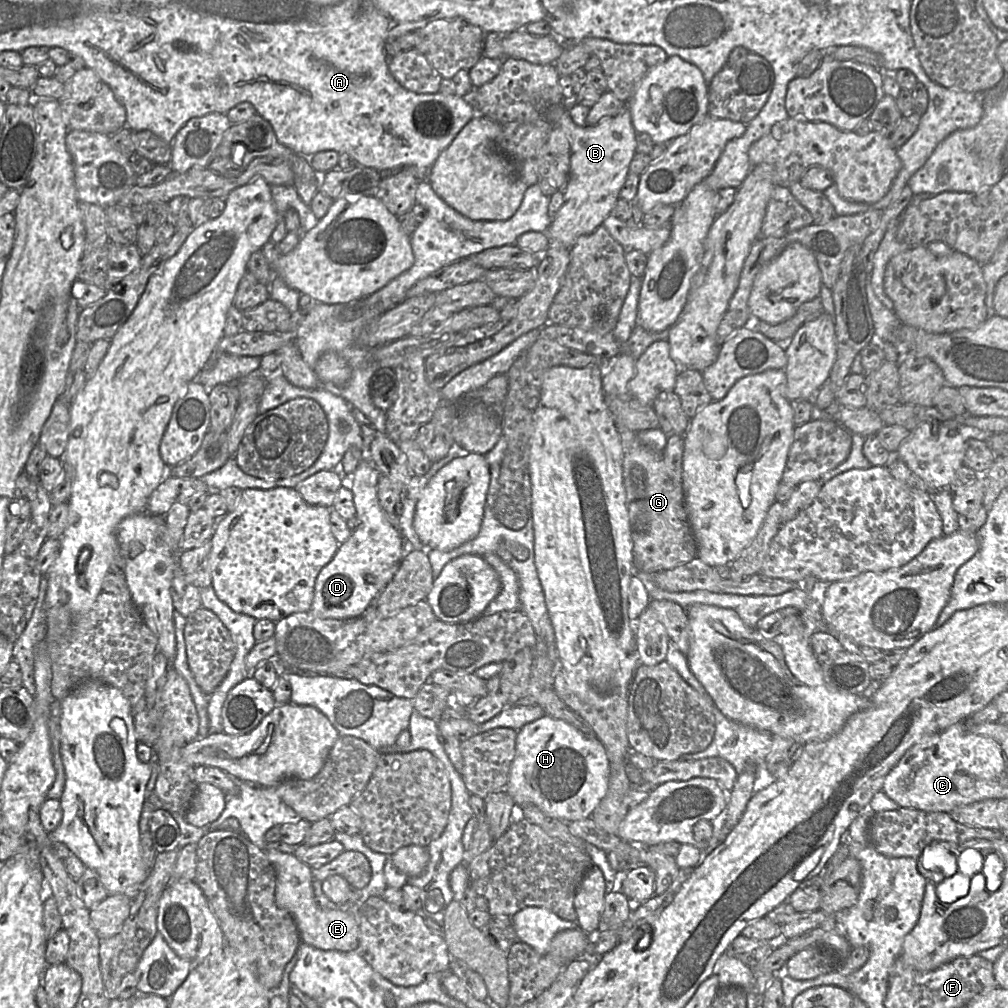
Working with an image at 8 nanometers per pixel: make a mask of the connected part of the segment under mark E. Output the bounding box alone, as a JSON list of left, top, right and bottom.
[266,849,360,952]

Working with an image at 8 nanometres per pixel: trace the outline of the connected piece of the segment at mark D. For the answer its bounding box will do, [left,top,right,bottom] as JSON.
[311,459,407,619]

